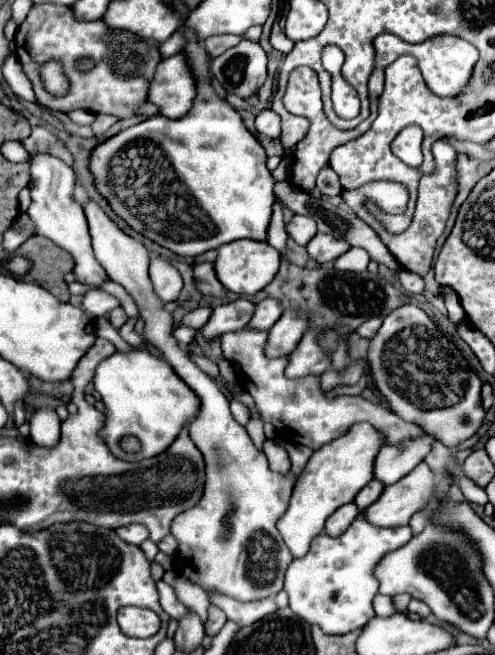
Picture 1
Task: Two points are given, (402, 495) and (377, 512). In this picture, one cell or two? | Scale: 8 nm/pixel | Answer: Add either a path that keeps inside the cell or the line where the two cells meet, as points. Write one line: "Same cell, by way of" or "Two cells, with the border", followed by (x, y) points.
Same cell, by way of (392, 507)

